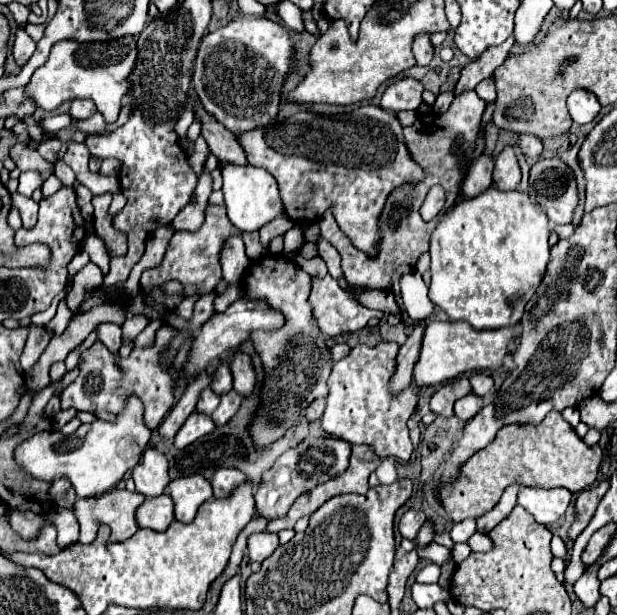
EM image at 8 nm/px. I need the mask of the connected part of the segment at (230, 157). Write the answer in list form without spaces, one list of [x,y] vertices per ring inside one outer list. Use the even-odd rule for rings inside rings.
[[[201,105],[195,107],[195,115],[203,121],[203,137],[209,145],[209,151],[217,155],[223,163],[235,163],[235,165],[247,165],[247,155],[245,149],[241,147],[239,139],[235,133],[219,125],[211,115],[205,113]]]

